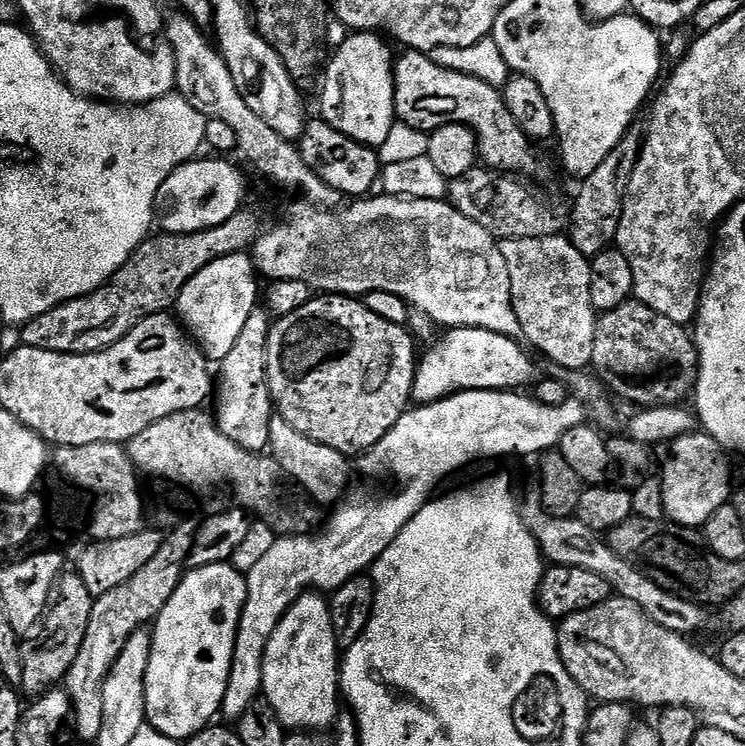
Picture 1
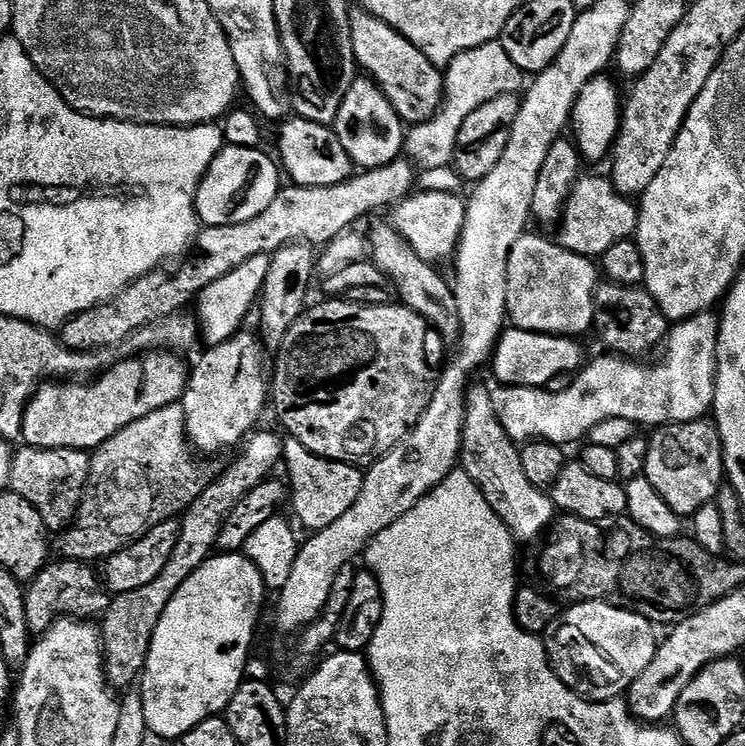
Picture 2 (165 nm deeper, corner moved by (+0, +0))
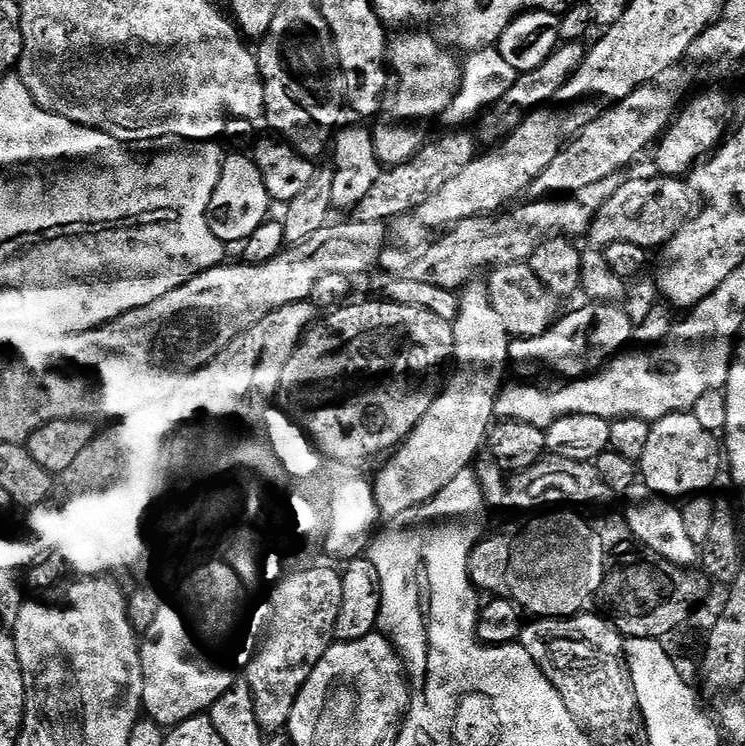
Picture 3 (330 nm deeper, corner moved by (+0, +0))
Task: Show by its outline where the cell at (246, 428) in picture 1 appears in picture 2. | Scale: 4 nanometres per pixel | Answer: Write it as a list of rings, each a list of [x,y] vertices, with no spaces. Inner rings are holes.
[[[306,242],[288,244],[271,256],[270,270],[265,278],[258,302],[260,308],[260,337],[269,351],[277,351],[284,344],[290,326],[306,310],[308,288],[317,269],[315,249]]]

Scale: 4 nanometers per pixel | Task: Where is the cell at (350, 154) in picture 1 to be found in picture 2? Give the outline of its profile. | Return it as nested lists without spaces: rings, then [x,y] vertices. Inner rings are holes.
[[[288,118],[279,128],[278,160],[291,183],[302,186],[334,186],[346,182],[354,175],[352,159],[350,154],[346,154],[346,146],[342,146],[335,127],[301,118]]]

